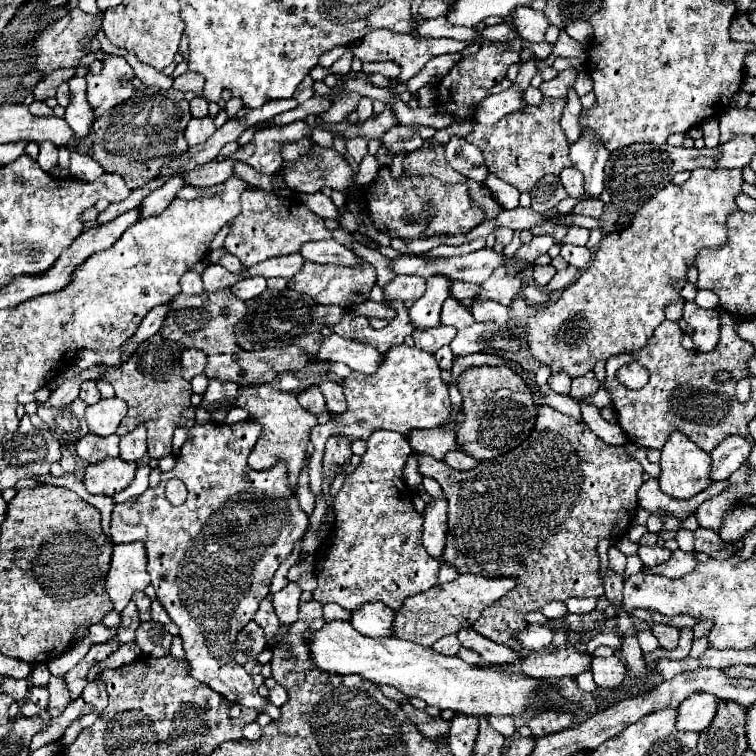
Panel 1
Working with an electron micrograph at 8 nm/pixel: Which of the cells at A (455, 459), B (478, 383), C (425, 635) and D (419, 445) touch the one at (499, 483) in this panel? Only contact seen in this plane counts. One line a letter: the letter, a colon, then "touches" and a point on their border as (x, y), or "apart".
A: touches (459, 469)
B: touches (517, 445)
C: touches (491, 577)
D: touches (430, 455)

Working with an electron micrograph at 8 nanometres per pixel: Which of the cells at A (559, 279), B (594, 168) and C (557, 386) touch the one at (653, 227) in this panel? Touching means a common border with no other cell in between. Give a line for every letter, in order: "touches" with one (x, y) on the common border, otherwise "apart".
A: touches (570, 284)
B: apart
C: touches (563, 372)

